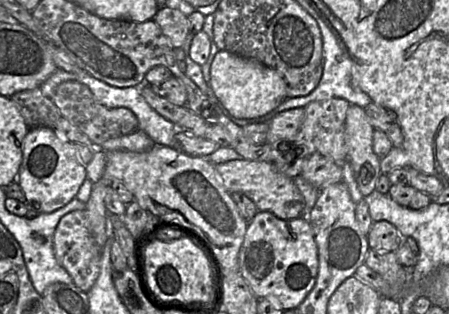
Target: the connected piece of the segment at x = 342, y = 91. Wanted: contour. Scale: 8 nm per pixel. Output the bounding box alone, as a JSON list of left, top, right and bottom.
[272,18,372,114]

